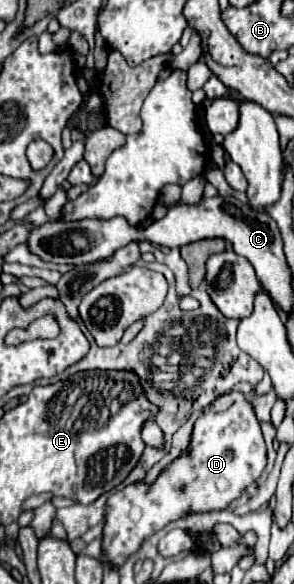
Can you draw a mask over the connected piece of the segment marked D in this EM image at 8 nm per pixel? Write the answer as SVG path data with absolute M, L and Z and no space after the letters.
M230 391L220 395L208 411L204 411L198 421L194 423L192 429L192 439L184 455L174 459L158 477L154 483L132 483L124 487L122 491L114 493L108 497L106 503L106 517L104 517L104 529L102 529L102 555L104 561L122 567L126 559L136 553L144 541L154 535L156 531L164 529L168 523L178 521L180 517L186 515L196 515L196 513L214 513L214 511L224 511L232 501L236 501L244 489L258 481L262 471L266 467L266 443L261 431L260 423L253 412L252 406L244 398L240 391Z

